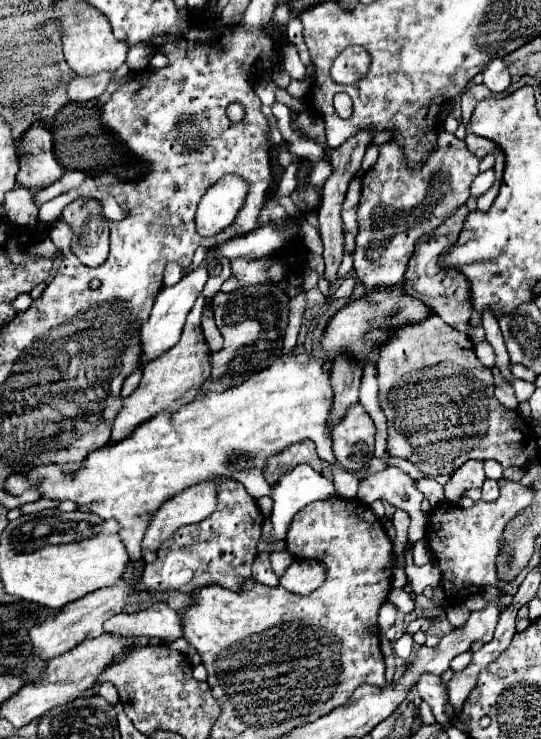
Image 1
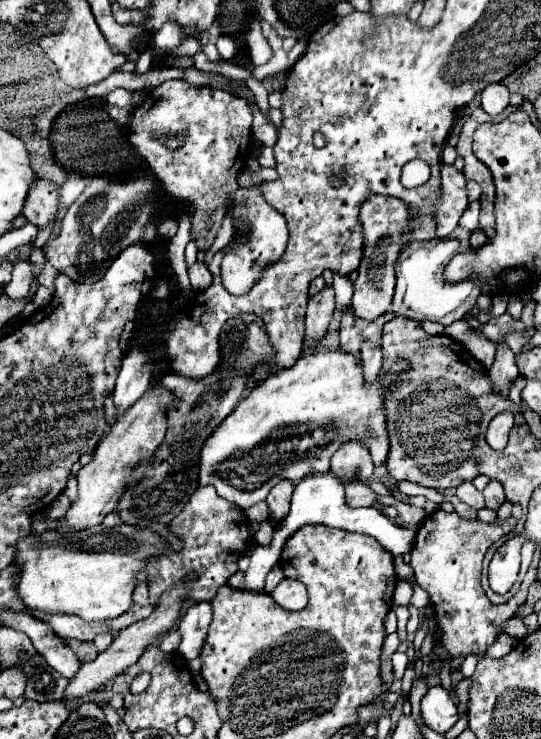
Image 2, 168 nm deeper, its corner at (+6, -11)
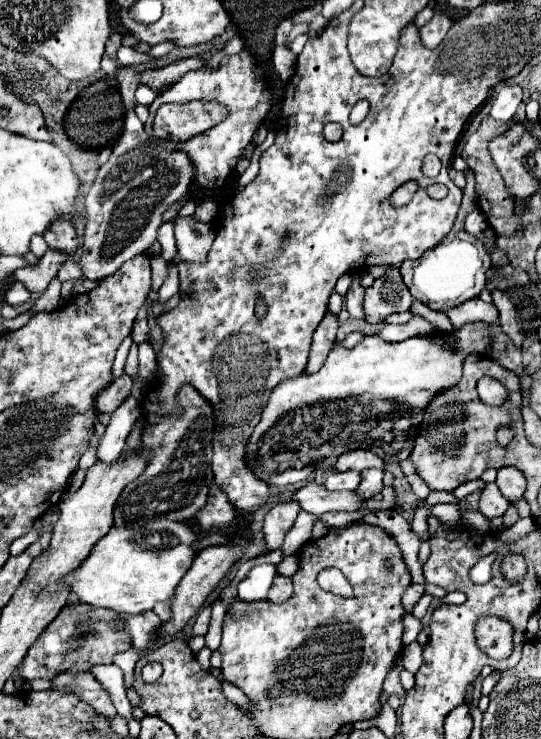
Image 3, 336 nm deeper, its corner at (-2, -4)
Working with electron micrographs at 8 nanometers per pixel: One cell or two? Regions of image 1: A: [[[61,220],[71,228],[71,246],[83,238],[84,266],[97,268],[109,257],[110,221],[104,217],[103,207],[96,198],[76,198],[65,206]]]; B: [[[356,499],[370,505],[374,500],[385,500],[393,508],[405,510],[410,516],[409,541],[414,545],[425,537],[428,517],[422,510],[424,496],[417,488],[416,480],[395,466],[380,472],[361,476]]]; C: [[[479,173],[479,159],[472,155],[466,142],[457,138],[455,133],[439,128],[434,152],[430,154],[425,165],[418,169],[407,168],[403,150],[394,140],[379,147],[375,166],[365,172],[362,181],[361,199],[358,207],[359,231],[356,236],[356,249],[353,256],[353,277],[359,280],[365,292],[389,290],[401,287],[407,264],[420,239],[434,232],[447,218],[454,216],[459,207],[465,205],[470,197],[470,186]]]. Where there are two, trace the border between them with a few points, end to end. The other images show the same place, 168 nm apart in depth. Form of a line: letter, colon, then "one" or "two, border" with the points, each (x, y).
A: one
B: one
C: one

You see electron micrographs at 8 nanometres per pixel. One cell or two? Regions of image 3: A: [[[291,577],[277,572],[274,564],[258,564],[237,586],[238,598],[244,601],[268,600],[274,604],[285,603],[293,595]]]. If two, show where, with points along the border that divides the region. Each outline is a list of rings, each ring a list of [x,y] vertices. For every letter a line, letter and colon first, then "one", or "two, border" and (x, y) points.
A: two, border (277, 572), (270, 583), (266, 599)

